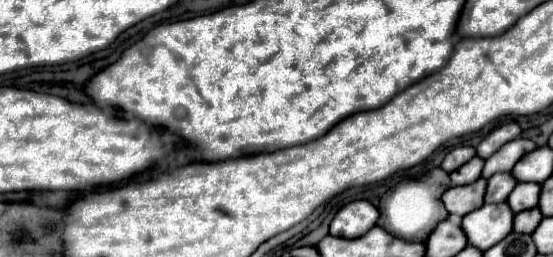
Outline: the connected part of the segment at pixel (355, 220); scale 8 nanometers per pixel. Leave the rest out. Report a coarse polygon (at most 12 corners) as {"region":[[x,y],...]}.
{"region":[[351,201],[331,221],[331,235],[355,239],[377,223],[369,201]]}

